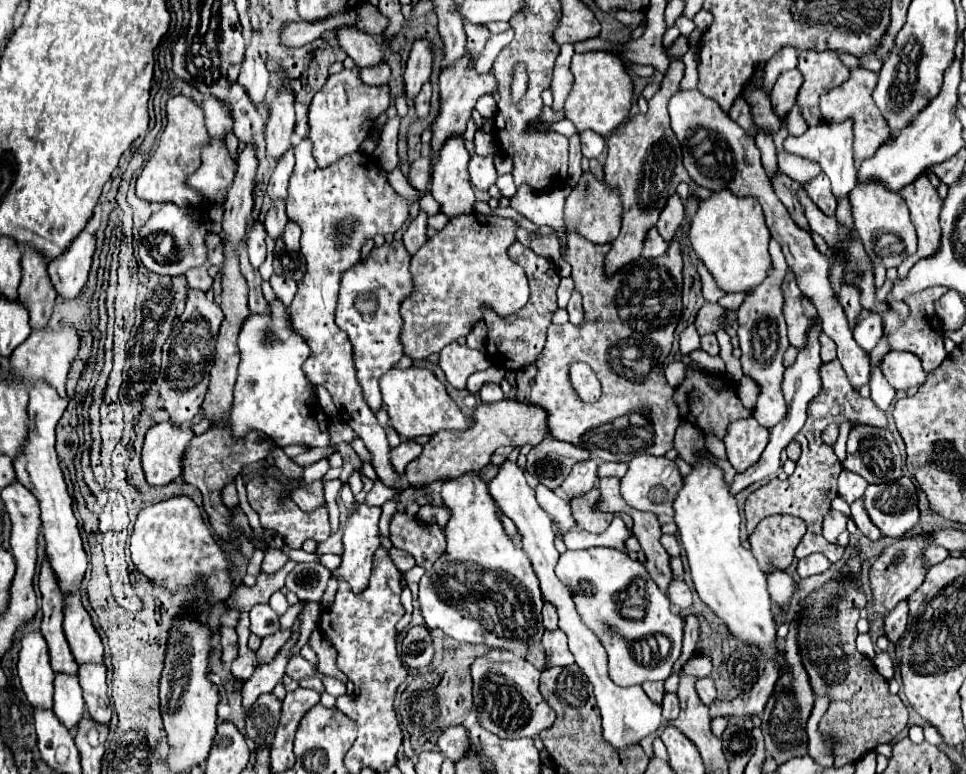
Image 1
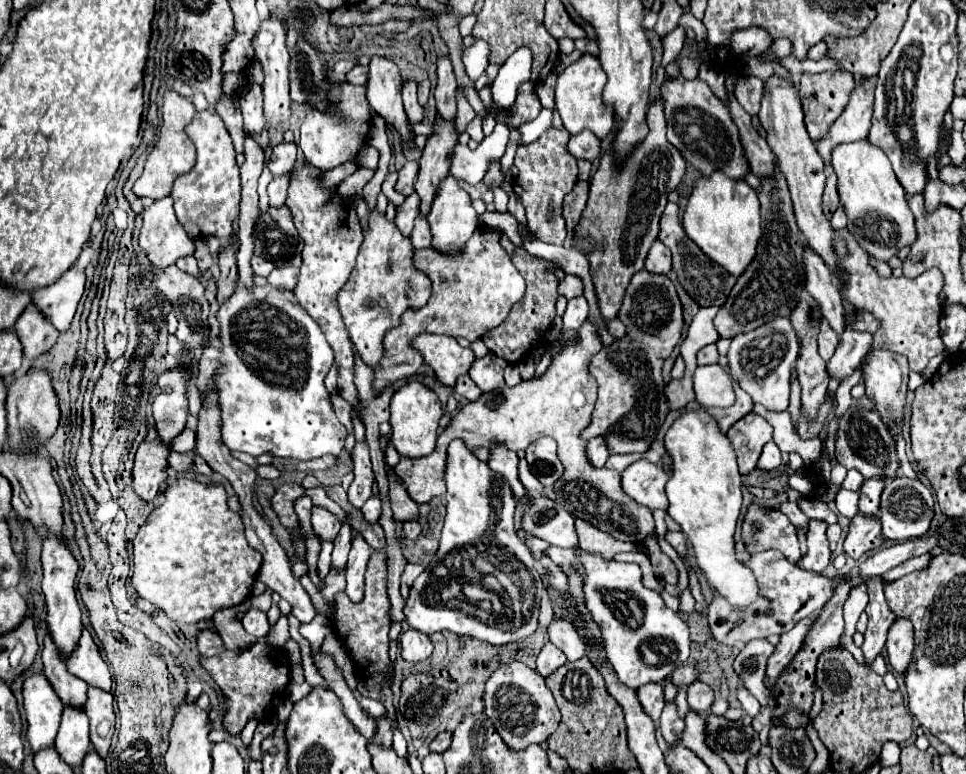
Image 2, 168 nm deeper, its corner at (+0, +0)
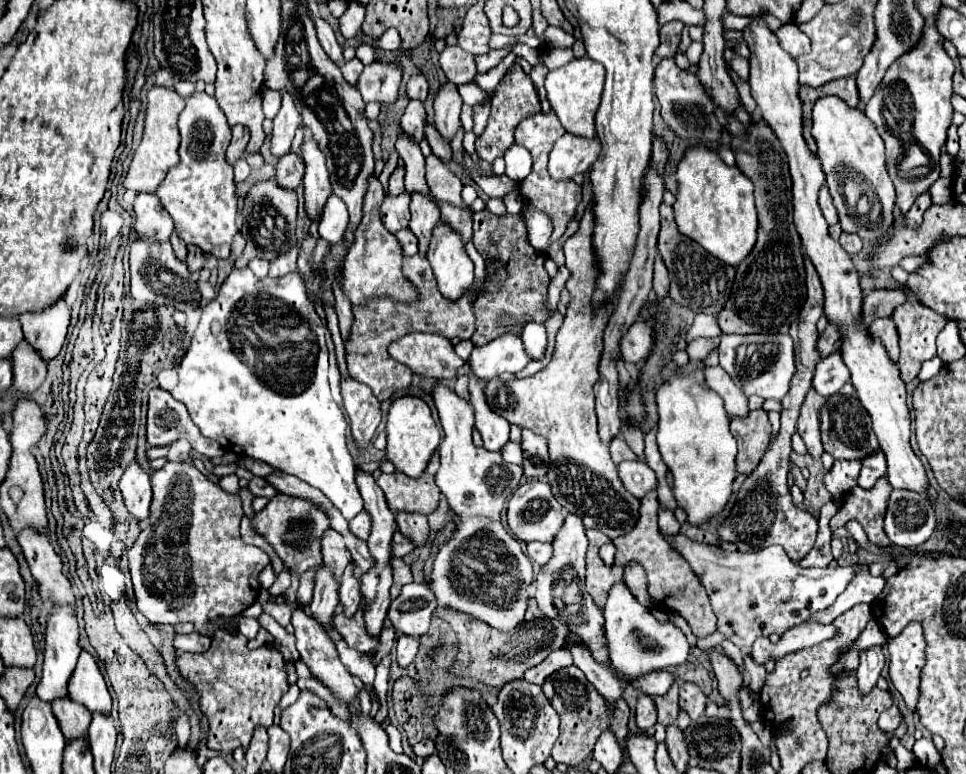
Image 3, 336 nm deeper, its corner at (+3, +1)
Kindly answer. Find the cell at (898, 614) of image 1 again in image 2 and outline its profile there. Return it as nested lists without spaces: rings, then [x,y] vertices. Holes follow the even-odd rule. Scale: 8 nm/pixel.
[[[897,619],[887,635],[889,663],[897,673],[907,673],[913,659],[913,647],[913,623],[909,623],[907,619]]]

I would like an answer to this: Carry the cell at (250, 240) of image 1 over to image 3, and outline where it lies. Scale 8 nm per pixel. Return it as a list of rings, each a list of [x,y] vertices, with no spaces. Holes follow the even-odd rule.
[[[254,258],[248,262],[248,268],[258,276],[258,278],[266,278],[268,276],[268,260],[264,258]]]

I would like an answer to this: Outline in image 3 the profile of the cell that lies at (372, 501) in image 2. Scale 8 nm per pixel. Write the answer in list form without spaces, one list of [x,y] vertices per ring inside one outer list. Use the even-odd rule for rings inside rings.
[[[362,510],[360,514],[356,514],[350,520],[350,530],[352,534],[356,534],[360,540],[368,540],[370,534],[370,514],[366,514],[366,510]]]

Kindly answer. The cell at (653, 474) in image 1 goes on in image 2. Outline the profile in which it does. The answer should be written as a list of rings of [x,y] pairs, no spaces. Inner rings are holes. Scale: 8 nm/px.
[[[635,461],[623,473],[623,491],[633,497],[637,503],[653,509],[667,509],[665,483],[669,475],[661,465],[653,465],[649,461]]]

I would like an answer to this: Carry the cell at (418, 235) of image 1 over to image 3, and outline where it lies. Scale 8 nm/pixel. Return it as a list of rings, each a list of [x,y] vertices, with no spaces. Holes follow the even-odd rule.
[[[404,192],[400,196],[386,196],[382,202],[382,222],[390,232],[398,232],[402,228],[408,228],[410,212],[408,212],[410,196]]]

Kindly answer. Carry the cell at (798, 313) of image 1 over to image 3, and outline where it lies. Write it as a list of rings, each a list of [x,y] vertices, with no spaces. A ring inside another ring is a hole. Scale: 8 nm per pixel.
[[[810,388],[800,410],[800,418],[798,418],[798,434],[802,436],[808,452],[814,458],[820,458],[824,452],[822,442],[820,442],[820,430],[818,430],[818,410],[822,410],[824,400],[826,398],[822,398],[822,394]]]

